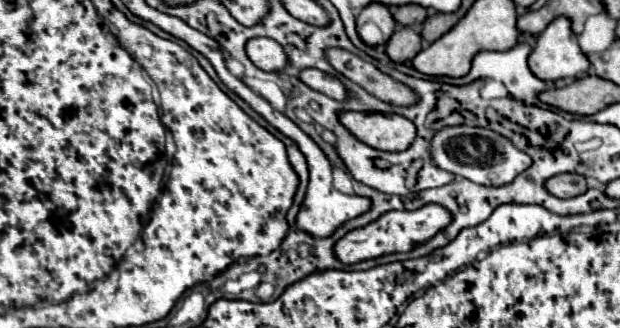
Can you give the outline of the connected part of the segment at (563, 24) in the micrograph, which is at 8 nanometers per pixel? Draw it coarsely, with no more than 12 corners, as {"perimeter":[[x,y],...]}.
{"perimeter":[[566,17],[554,19],[528,55],[542,81],[588,71]]}

